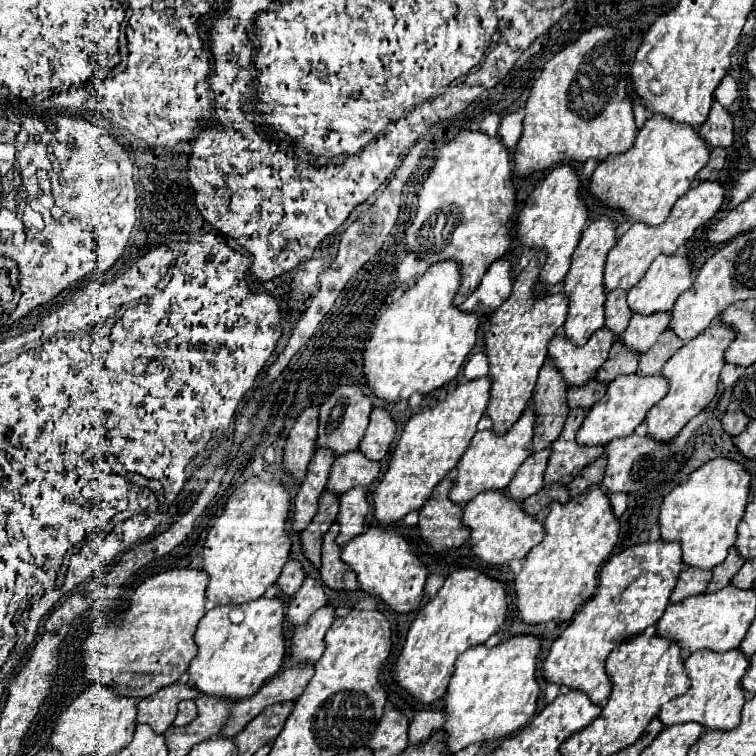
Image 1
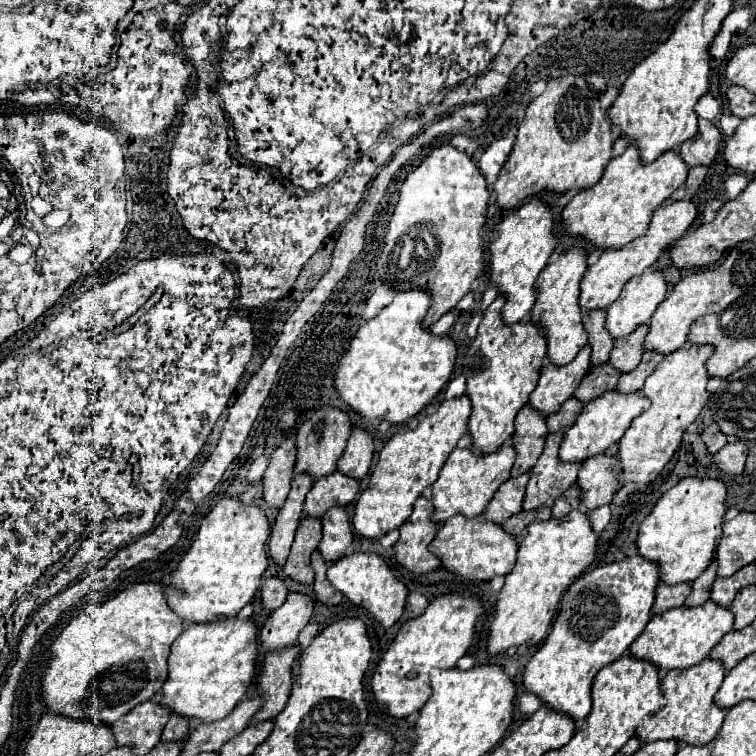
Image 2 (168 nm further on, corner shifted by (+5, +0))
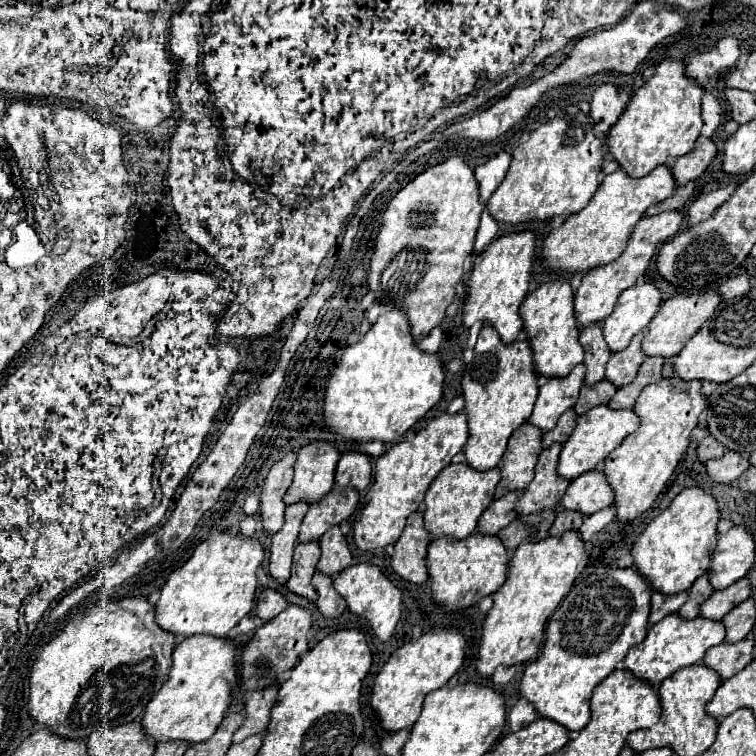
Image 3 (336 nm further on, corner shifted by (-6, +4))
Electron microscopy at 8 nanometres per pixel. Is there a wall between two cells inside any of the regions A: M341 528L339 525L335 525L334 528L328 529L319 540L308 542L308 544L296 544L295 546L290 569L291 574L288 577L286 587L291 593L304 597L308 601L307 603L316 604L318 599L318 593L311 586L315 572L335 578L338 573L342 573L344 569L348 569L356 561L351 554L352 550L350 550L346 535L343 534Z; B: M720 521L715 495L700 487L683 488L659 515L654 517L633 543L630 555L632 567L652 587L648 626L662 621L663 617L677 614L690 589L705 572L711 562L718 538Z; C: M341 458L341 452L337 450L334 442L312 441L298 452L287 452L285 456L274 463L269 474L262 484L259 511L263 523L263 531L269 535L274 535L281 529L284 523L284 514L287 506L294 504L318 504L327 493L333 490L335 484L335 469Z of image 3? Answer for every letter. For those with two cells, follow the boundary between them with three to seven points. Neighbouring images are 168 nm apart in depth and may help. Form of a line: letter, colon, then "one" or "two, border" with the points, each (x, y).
A: two, border (318, 540), (319, 558), (315, 563), (316, 571)
B: two, border (652, 591), (654, 590), (664, 595), (674, 594), (682, 590), (685, 592)
C: two, border (297, 452), (293, 464), (293, 478), (282, 496), (282, 500), (288, 505)

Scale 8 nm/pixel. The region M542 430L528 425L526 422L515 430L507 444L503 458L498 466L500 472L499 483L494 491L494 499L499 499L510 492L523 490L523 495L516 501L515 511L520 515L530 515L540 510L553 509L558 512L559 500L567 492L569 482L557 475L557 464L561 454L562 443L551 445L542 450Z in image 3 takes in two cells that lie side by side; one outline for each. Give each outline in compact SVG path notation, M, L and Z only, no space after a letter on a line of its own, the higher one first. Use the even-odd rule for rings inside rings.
M526 422L515 430L507 444L498 466L499 483L494 491L494 499L517 490L525 490L534 476L534 468L542 451L542 430Z
M562 443L551 445L539 454L531 483L516 501L515 511L520 515L530 515L540 510L553 509L558 512L559 500L567 492L569 482L557 475L557 464Z

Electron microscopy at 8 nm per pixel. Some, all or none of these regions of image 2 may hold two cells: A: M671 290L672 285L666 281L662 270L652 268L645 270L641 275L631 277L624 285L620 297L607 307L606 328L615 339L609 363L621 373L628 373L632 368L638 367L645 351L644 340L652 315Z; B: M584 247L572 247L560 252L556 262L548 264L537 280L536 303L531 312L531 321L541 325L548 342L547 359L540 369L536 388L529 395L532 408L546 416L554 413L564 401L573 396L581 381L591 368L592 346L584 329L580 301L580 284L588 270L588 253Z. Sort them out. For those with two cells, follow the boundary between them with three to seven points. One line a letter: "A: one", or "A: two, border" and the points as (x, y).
A: two, border (648, 324), (639, 324), (630, 332), (615, 340)
B: two, border (587, 344), (566, 364), (560, 365), (548, 361)

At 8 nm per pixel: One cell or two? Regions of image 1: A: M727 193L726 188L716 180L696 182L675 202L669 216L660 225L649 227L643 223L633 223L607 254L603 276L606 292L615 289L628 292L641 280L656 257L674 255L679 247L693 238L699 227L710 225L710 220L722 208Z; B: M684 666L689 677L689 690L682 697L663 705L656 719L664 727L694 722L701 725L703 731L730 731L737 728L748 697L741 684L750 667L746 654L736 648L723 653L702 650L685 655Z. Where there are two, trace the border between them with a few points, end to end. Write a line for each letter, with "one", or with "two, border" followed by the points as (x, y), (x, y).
A: one
B: one

